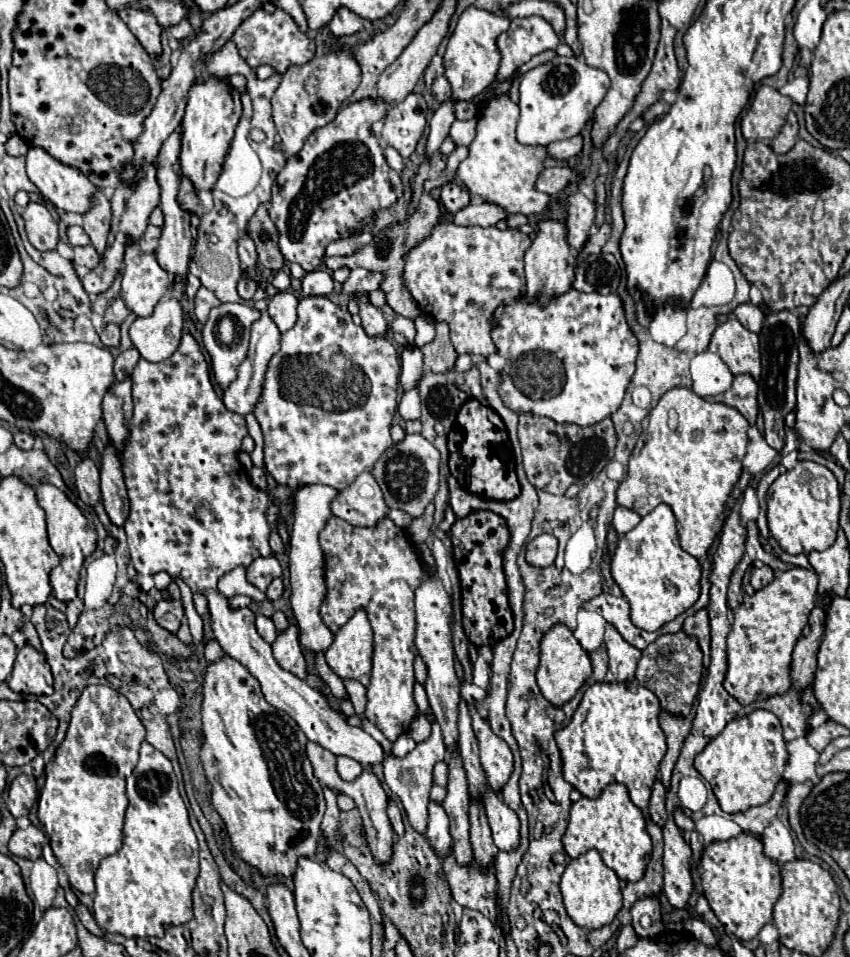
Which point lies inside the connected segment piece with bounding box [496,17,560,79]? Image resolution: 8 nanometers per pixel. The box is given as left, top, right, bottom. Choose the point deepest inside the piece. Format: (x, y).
(527, 37)

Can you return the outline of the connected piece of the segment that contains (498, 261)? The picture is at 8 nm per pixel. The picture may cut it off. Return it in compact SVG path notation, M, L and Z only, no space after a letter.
M450 221L434 227L432 235L412 249L406 257L404 279L412 297L418 301L422 313L450 327L454 349L464 355L490 355L496 351L490 339L490 317L498 305L512 303L524 289L524 251L530 247L530 237L518 229L500 231L496 227L460 227Z

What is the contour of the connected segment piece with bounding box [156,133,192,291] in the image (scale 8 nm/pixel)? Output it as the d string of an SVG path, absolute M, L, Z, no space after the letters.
M172 133L158 155L158 185L162 191L162 199L160 199L160 209L164 213L164 227L162 227L162 235L160 235L160 247L156 251L156 259L160 263L160 267L164 267L164 271L168 271L168 275L172 275L180 285L182 291L186 289L186 275L188 275L188 265L190 265L190 245L192 245L192 233L190 233L190 213L182 211L176 203L176 195L178 195L178 175L172 171L172 163L178 159L180 155L180 135Z

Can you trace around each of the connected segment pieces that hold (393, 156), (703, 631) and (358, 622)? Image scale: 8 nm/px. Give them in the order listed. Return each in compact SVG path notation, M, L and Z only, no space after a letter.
M386 145L386 147L384 147L384 155L386 155L388 165L390 165L396 173L402 173L402 169L404 169L404 159L400 157L400 153L398 153L396 149L392 149L390 145Z
M706 609L694 613L694 615L688 615L686 621L684 621L684 633L692 639L696 639L700 651L702 651L702 663L704 663L704 673L706 673L706 667L710 663L710 629L708 629L708 615L706 615Z
M356 611L334 635L334 643L324 657L332 673L342 681L348 679L368 685L372 671L372 629L364 611Z

